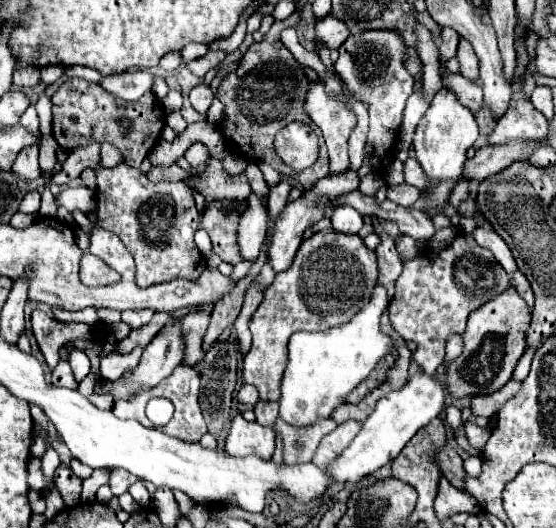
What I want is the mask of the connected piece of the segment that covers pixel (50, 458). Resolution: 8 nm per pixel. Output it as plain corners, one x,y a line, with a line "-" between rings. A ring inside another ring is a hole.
51,447
51,449
43,455
43,459
41,459
41,471
43,471
43,475
45,475
47,481
51,481
53,471
55,471
55,467
57,467
59,463
61,463
61,461
59,461
59,455
57,455
57,451

